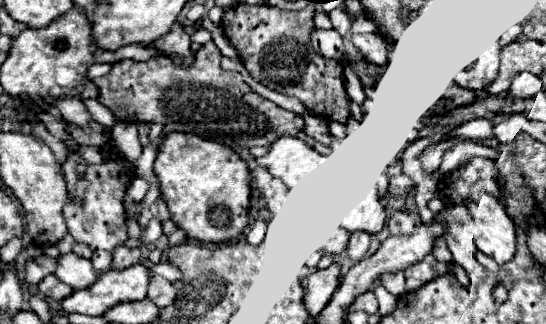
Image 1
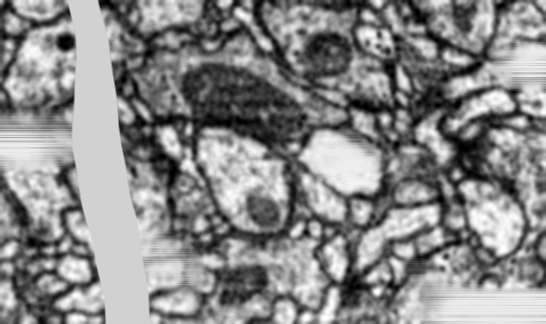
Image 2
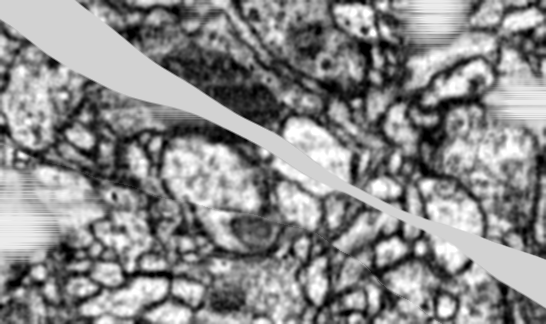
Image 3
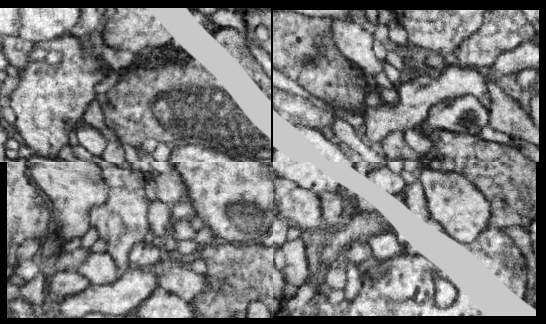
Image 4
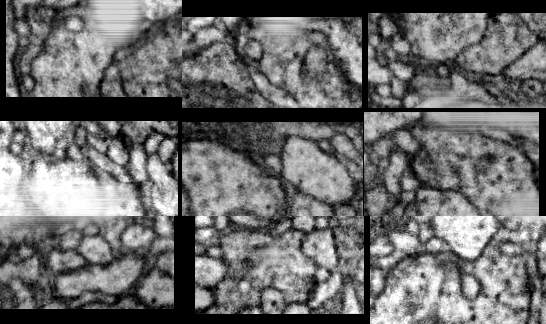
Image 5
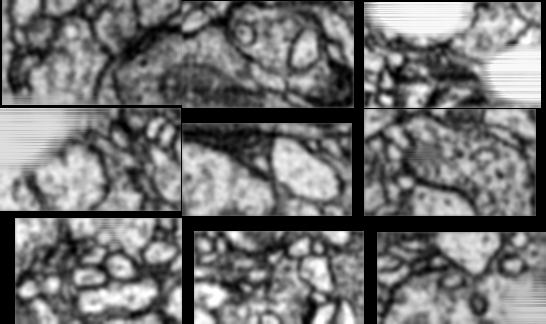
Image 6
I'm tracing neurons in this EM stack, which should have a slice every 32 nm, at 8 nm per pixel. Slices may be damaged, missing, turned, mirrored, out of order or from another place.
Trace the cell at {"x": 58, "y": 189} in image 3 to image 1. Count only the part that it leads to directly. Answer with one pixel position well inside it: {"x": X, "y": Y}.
{"x": 26, "y": 164}

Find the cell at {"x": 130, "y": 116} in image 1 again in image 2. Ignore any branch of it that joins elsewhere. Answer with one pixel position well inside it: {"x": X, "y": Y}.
{"x": 230, "y": 86}

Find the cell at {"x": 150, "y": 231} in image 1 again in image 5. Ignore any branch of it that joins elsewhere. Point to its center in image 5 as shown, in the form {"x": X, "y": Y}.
{"x": 202, "y": 219}

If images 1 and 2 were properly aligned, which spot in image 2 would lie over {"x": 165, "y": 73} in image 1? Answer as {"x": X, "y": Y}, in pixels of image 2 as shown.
{"x": 196, "y": 63}

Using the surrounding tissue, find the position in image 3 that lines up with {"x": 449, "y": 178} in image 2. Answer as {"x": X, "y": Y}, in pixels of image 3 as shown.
{"x": 411, "y": 176}

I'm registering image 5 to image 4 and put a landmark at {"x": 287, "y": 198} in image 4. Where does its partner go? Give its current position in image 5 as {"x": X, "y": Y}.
{"x": 302, "y": 212}

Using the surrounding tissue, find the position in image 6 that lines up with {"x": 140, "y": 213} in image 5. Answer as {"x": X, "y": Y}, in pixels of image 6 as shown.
{"x": 142, "y": 196}

